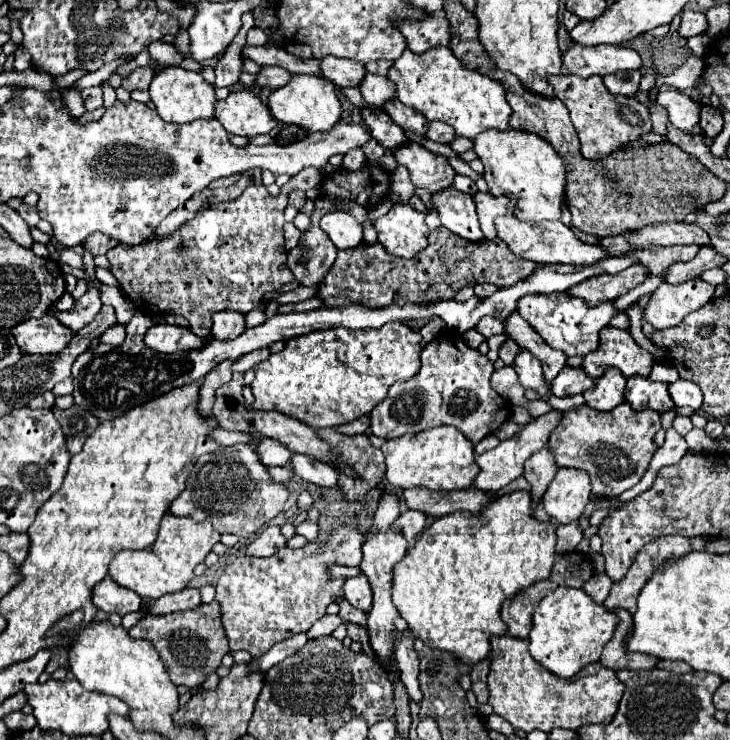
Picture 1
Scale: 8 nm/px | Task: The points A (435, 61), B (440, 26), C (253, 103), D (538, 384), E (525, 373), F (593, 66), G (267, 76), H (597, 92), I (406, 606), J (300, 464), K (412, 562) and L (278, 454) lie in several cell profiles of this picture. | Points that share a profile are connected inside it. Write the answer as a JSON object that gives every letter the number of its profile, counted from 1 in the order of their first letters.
{"A":1,"B":2,"C":3,"D":4,"E":4,"F":5,"G":6,"H":7,"I":8,"J":9,"K":8,"L":10}

